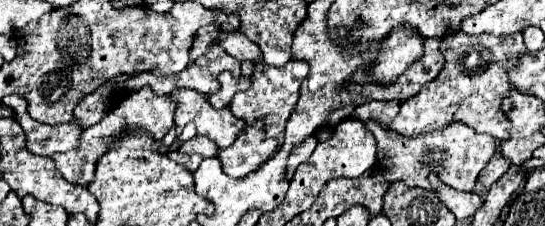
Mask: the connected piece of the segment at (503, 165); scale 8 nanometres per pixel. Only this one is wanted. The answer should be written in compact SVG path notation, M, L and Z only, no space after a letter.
M494 155L494 159L490 159L490 163L486 165L486 169L482 171L480 181L482 181L486 187L490 187L494 181L498 181L498 179L508 171L508 167L510 167L510 161L508 161L506 157Z

